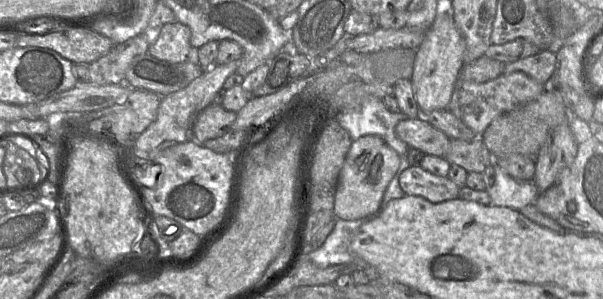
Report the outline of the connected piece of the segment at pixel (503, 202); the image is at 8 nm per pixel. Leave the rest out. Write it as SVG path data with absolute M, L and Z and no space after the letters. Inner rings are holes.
M492 156L495 170L495 181L486 190L492 206L509 207L518 211L535 202L540 192L533 179L520 181L512 178L496 162Z

